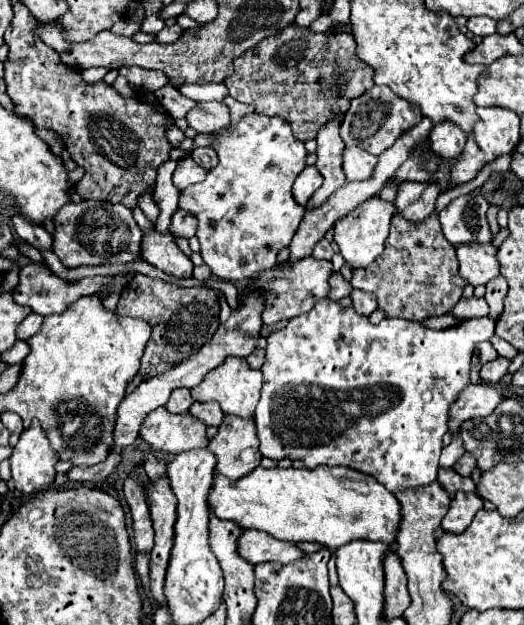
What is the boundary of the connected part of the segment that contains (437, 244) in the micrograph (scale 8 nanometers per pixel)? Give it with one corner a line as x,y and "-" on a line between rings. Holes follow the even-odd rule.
432,213
428,221
420,225
408,223
402,215
392,217
390,235
384,243
384,253
370,265
352,275
352,287
370,291
378,297
378,307
386,311
386,317
400,317
410,321
422,321
426,317
448,313
466,287
466,281
458,273
458,259
454,247
444,239
438,215
-
392,257
402,257
392,265

